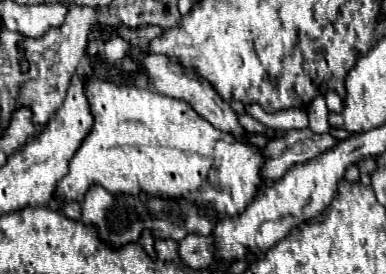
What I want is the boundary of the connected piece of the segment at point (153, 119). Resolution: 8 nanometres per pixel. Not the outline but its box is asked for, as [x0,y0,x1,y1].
[54,76,264,220]

